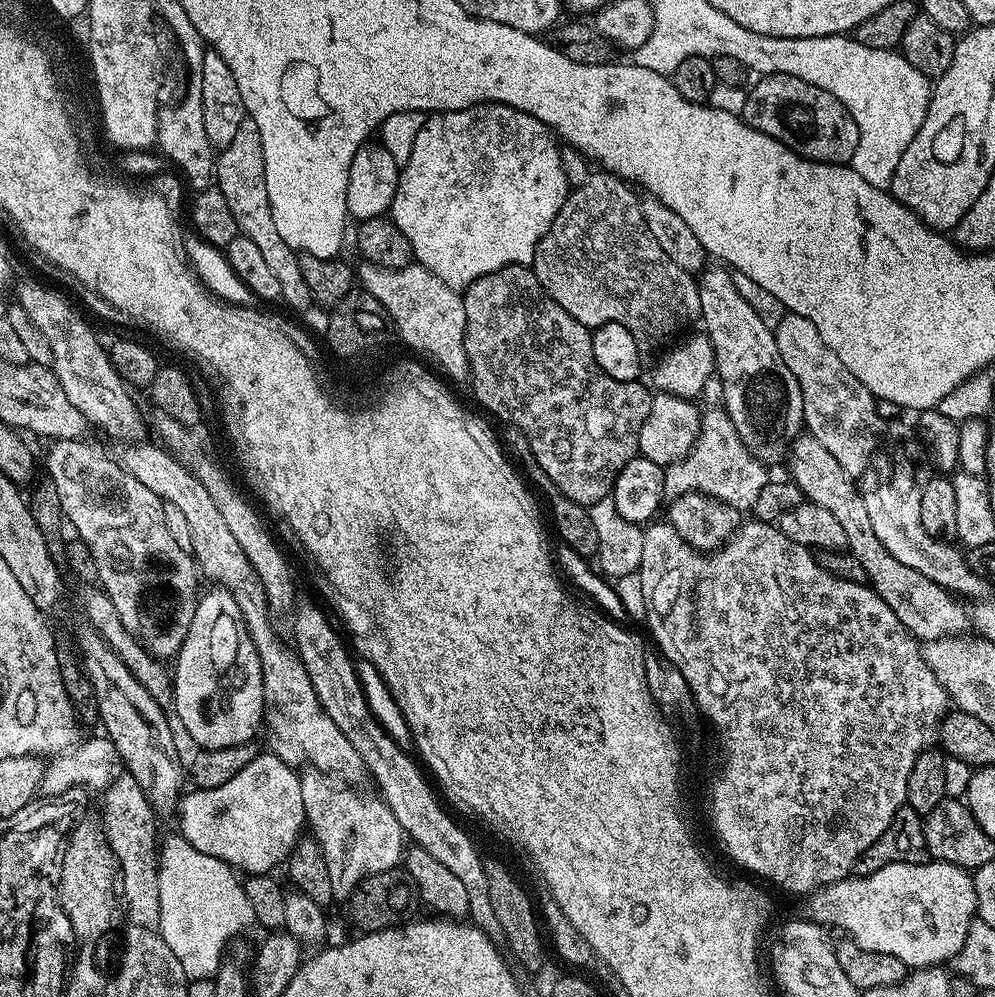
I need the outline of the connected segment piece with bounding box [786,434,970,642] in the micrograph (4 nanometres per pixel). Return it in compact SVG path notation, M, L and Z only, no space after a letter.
M801 434L792 441L786 453L787 475L792 483L802 489L807 503L822 506L842 526L846 533L847 551L854 558L858 558L868 575L868 584L898 614L898 622L906 626L910 635L917 641L941 640L947 636L959 637L969 631L969 618L965 605L960 605L957 597L947 592L938 582L930 582L926 574L918 574L918 570L910 570L903 562L898 562L878 537L874 535L874 526L862 502L862 494L858 494L856 484L842 470L842 466L835 460L834 454L818 442L818 438Z

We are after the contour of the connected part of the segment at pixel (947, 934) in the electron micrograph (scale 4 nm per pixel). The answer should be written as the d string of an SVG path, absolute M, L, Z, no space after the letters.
M929 859L923 864L894 862L890 866L882 866L882 870L874 870L874 874L869 876L853 874L845 880L817 888L807 897L807 915L817 924L841 928L847 939L853 940L862 950L898 958L905 969L940 966L951 961L958 950L962 950L962 942L966 942L966 934L973 920L977 919L976 891L972 878L973 873L969 869L941 860Z

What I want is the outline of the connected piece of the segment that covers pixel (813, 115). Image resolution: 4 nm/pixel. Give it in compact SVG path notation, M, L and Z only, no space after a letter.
M766 76L757 81L756 85L753 83L747 89L748 97L742 113L742 119L749 128L764 132L770 138L794 150L799 156L814 162L848 164L854 158L854 150L858 150L858 126L846 110L846 106L842 106L842 102L834 98L834 94L793 76Z

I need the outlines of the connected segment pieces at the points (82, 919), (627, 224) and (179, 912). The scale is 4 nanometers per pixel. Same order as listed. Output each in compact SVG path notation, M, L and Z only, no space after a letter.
M95 815L80 823L76 828L76 836L68 836L72 840L72 848L68 848L68 860L64 860L64 908L68 908L68 916L76 920L76 932L100 932L100 928L108 928L108 920L112 920L112 856L106 846L104 825Z
M596 170L587 182L577 184L564 199L562 210L554 218L550 230L538 242L530 265L538 282L578 322L595 330L606 322L616 322L633 335L641 353L658 347L677 327L684 328L700 320L700 285L693 273L682 270L646 226L640 209L641 197L631 192L629 185L610 172Z
M173 834L165 844L163 841L158 852L158 867L160 937L170 946L174 958L182 962L189 981L213 979L225 959L224 951L232 936L246 931L255 921L241 877L218 858L194 850L179 834Z

